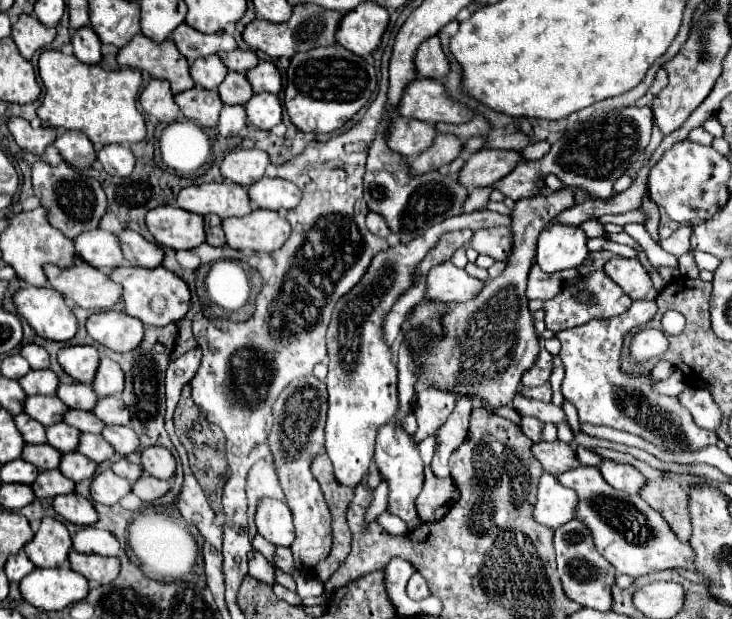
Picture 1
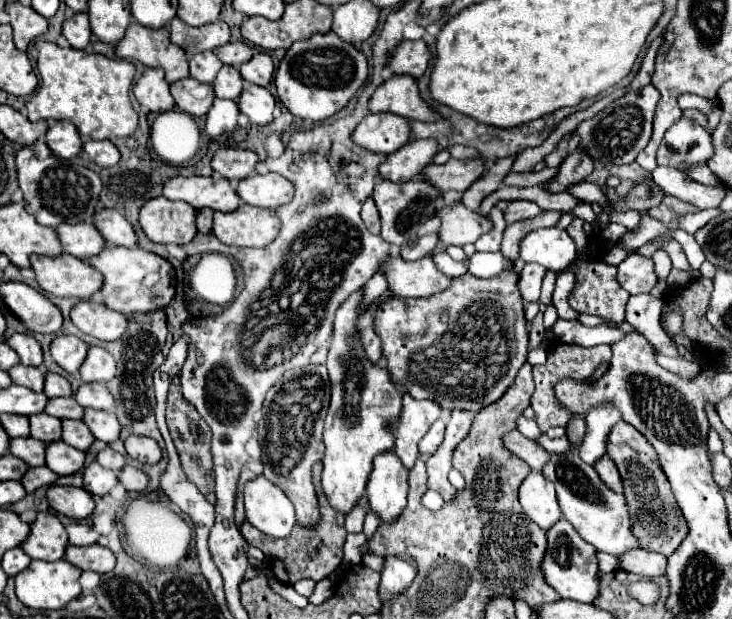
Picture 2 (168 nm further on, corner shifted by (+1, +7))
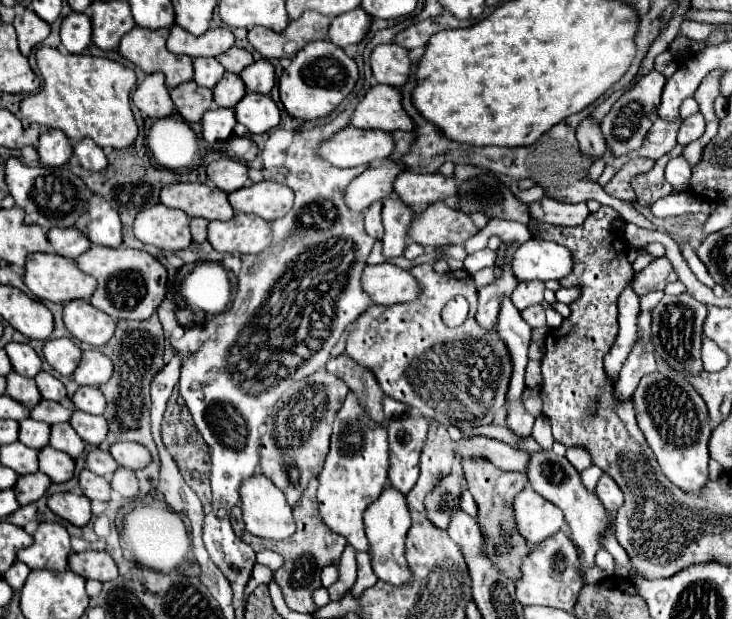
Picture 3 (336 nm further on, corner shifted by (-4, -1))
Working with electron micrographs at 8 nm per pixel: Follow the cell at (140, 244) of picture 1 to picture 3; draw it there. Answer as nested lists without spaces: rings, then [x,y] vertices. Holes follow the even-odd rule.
[[[94,195],[90,199],[88,213],[78,221],[76,225],[94,245],[104,245],[104,247],[122,247],[122,223],[118,213],[106,203],[106,199]]]

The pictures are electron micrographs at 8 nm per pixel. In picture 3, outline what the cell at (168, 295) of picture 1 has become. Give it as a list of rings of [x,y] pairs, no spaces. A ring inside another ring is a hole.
[[[94,245],[86,255],[80,255],[76,265],[98,279],[98,289],[90,297],[90,303],[108,313],[114,319],[148,319],[168,293],[168,271],[166,267],[146,251],[128,247],[98,247]]]

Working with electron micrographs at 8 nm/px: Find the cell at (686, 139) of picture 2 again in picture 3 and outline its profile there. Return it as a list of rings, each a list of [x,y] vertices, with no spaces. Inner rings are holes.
[[[694,113],[686,117],[678,131],[678,145],[688,145],[704,135],[704,117],[700,113]]]

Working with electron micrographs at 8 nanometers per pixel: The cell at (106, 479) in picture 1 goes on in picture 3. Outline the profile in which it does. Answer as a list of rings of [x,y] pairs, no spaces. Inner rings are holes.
[[[84,469],[80,473],[80,489],[88,499],[98,499],[98,501],[110,501],[110,481],[106,481],[104,477],[92,473],[90,469]]]

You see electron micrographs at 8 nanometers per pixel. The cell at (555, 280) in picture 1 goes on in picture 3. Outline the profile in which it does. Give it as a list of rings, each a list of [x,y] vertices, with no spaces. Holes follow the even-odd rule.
[[[522,281],[512,293],[512,303],[520,311],[532,305],[540,305],[544,301],[544,289],[546,287],[542,281]]]

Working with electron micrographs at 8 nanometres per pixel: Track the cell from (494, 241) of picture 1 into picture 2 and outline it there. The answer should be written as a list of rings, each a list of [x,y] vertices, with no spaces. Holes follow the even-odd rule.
[[[461,203],[441,207],[435,211],[435,215],[441,219],[439,241],[443,241],[445,245],[475,243],[483,233],[493,229],[485,217]]]

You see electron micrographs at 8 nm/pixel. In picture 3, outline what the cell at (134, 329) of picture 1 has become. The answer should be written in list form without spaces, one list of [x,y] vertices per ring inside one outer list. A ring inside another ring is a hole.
[[[86,299],[66,303],[64,323],[78,341],[90,343],[94,347],[108,343],[116,331],[116,319],[92,307],[92,303]]]

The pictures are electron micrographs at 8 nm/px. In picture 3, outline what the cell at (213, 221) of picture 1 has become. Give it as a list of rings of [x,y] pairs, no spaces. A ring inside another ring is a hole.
[[[192,219],[190,221],[190,229],[192,229],[192,239],[202,243],[208,237],[208,221],[206,219]]]

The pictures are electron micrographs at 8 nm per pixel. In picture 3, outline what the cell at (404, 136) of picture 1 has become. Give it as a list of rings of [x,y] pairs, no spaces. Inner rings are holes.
[[[346,127],[338,135],[330,137],[320,147],[322,159],[336,167],[358,167],[368,165],[376,159],[386,159],[394,153],[394,139],[388,131]]]

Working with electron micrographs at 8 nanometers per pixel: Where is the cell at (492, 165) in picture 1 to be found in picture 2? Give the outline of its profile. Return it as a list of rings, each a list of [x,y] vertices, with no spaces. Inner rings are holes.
[[[449,159],[443,165],[431,163],[425,167],[423,177],[429,185],[437,187],[439,193],[445,191],[465,191],[471,187],[473,181],[479,179],[479,175],[485,171],[485,159],[467,159],[467,161],[455,161]]]

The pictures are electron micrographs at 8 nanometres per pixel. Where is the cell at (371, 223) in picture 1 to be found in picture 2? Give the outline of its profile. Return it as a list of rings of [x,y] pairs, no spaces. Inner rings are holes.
[[[367,199],[363,203],[363,209],[361,209],[361,217],[363,217],[363,223],[365,227],[371,231],[371,233],[379,233],[381,231],[381,219],[379,219],[379,211],[373,203],[373,199]]]

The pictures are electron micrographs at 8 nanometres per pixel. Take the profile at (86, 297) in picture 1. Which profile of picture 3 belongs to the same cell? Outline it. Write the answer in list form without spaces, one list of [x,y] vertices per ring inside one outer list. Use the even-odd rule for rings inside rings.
[[[56,253],[28,255],[24,283],[38,299],[52,301],[52,303],[70,303],[74,299],[90,299],[90,295],[94,295],[94,289],[98,285],[96,279],[92,275],[82,273],[74,261]]]

